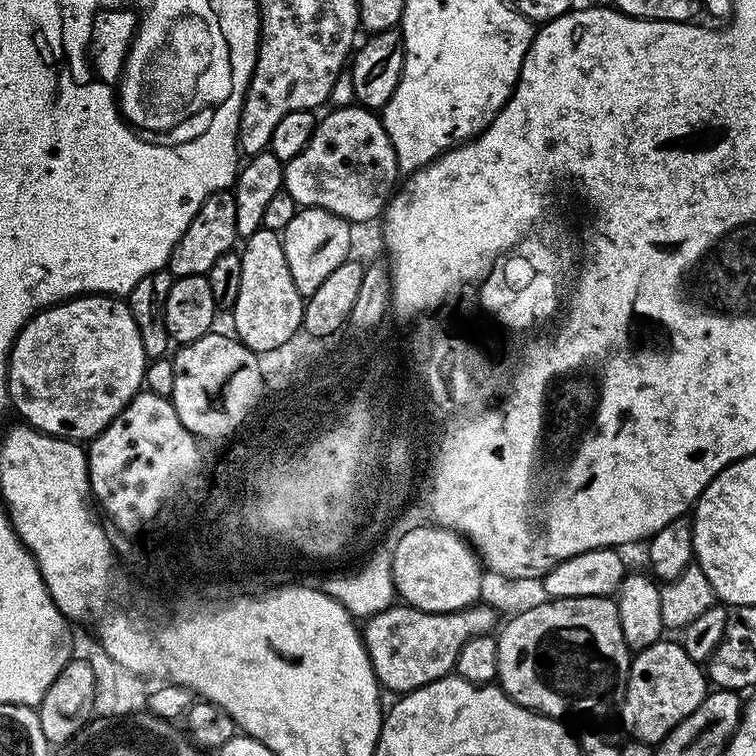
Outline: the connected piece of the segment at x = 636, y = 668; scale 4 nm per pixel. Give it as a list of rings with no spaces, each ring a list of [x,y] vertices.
[[[661,638],[656,643],[639,649],[632,656],[632,664],[628,668],[628,682],[624,685],[622,699],[618,704],[618,713],[620,720],[624,723],[624,728],[628,731],[627,735],[633,740],[641,740],[653,746],[667,738],[698,706],[710,691],[710,681],[706,675],[705,669],[686,654],[686,650],[675,639]]]

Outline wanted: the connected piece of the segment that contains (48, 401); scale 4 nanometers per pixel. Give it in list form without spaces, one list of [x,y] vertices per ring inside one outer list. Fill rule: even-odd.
[[[89,294],[77,296],[74,300],[66,300],[63,304],[55,304],[52,308],[45,308],[44,311],[36,313],[27,324],[24,325],[19,334],[16,335],[15,342],[12,343],[12,352],[8,356],[8,394],[11,407],[16,408],[16,412],[21,416],[23,423],[29,428],[36,428],[48,436],[56,436],[60,440],[70,440],[73,442],[91,442],[94,437],[126,407],[141,391],[144,382],[144,370],[146,367],[146,357],[142,350],[142,338],[138,338],[138,326],[134,326],[134,318],[130,314],[127,303],[123,299],[106,296],[103,294]]]

